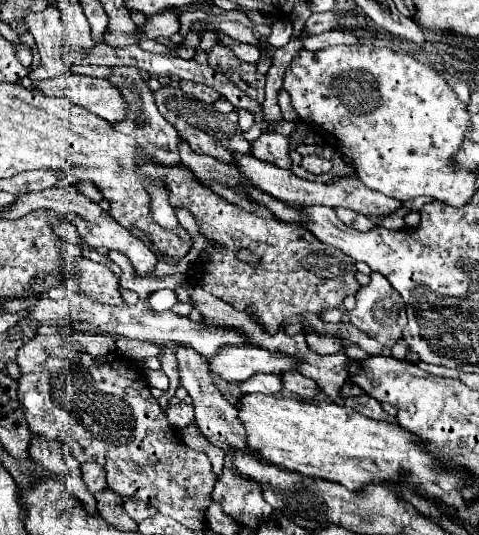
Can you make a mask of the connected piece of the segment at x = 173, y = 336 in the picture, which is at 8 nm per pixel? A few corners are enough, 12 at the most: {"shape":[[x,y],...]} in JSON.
{"shape":[[71,294],[33,300],[29,316],[75,320],[79,332],[183,342],[207,358],[251,344],[141,300],[103,306]]}

